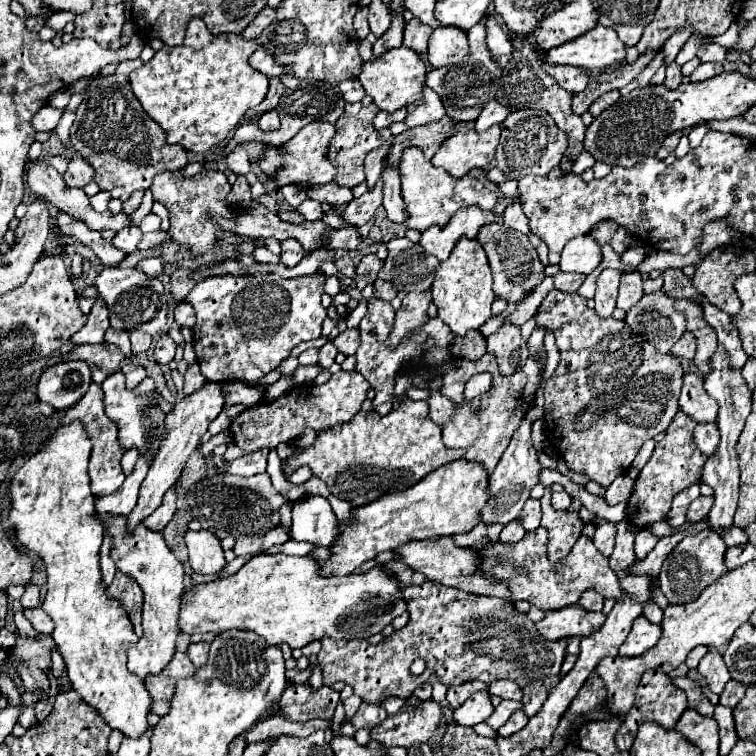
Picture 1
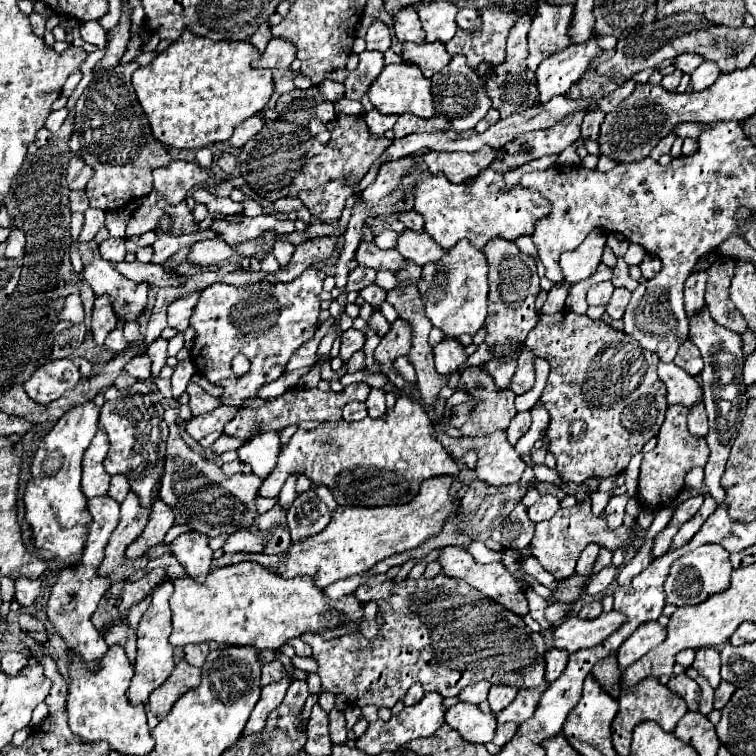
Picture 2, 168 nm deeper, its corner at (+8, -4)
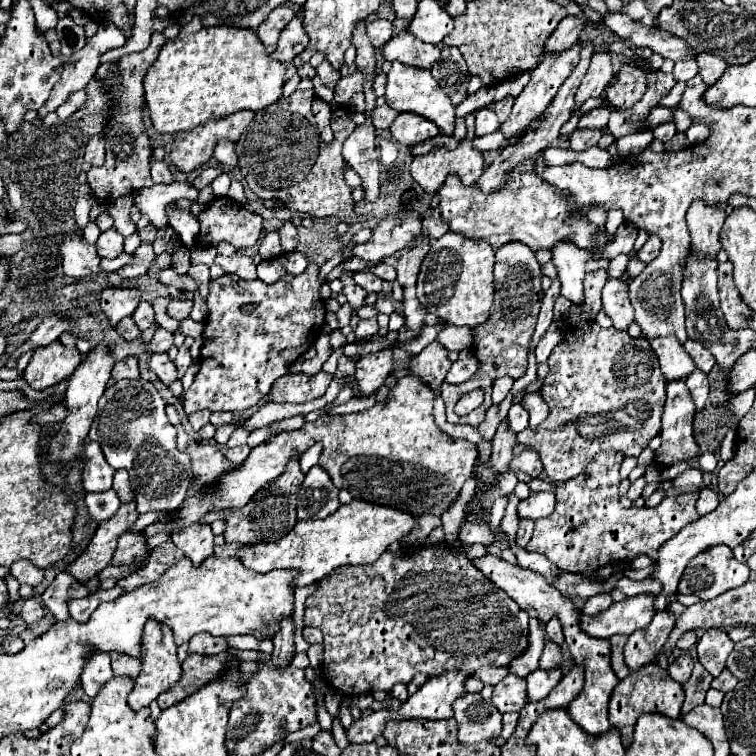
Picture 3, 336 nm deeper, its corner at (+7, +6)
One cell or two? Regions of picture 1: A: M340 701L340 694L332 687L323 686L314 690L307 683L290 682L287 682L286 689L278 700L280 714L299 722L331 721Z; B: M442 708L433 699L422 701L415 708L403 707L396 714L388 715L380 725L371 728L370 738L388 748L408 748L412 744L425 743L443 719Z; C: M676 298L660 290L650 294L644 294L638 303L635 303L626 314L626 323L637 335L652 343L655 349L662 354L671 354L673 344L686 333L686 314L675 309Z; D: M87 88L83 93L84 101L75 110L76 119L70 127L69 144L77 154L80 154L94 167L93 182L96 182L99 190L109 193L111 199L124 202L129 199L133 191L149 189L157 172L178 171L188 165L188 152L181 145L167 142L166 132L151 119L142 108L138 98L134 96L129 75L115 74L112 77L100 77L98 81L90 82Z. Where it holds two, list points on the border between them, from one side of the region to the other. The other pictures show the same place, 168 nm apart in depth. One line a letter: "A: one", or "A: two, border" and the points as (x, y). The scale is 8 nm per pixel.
A: one
B: one
C: one
D: one

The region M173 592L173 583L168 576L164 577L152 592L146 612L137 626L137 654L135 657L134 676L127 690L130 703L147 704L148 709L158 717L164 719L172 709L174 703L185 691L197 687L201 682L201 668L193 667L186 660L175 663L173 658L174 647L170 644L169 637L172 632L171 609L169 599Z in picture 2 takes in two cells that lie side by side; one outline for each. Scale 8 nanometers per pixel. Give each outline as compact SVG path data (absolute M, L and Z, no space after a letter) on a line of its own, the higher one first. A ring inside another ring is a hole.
M168 576L164 577L152 592L146 612L142 614L142 618L137 626L137 654L135 657L134 676L130 682L130 688L127 690L127 696L130 703L147 704L148 697L152 691L160 687L168 676L172 674L175 667L173 658L174 647L170 644L169 637L172 632L171 625L171 609L169 599L173 592L173 583Z
M186 660L175 663L172 674L148 697L148 709L158 719L164 719L178 698L184 696L185 691L198 686L201 674L201 668L193 667Z

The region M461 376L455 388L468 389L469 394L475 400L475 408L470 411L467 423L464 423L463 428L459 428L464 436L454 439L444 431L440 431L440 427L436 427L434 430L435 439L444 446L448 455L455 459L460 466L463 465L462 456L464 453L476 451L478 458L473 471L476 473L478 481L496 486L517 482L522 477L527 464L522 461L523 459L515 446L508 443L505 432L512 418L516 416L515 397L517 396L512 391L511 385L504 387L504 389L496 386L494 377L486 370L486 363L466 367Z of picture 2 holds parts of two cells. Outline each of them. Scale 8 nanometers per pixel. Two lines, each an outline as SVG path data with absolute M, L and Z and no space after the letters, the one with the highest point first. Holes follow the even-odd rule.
M486 363L480 365L466 367L462 371L462 377L458 382L456 389L468 389L470 395L474 397L475 408L470 411L467 423L464 423L463 428L459 428L462 435L485 436L491 435L496 430L507 430L512 418L516 416L515 397L517 397L511 389L511 385L500 389L494 383L494 377L486 370Z
M436 427L434 430L435 439L444 446L444 449L448 452L448 455L457 461L460 466L463 465L462 459L464 453L468 451L476 451L478 458L476 459L476 467L474 467L474 473L478 477L478 481L488 483L489 485L508 485L510 483L520 480L526 469L527 464L522 461L521 455L515 449L515 446L510 445L507 441L505 430L496 430L491 435L485 436L462 436L458 439L454 439L450 435L440 431L440 427Z

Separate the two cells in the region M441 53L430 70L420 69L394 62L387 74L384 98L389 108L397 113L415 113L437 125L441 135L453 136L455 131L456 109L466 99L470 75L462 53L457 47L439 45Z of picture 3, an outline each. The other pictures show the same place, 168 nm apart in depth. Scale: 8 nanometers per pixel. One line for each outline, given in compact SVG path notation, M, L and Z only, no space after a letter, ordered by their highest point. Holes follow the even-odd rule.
M439 45L441 53L435 64L430 67L431 75L437 80L441 90L449 96L454 106L459 105L466 99L467 85L470 75L462 53L457 47Z
M394 62L391 71L387 74L386 93L384 98L389 104L389 108L397 113L415 113L420 117L425 117L433 124L437 125L441 135L453 136L455 131L456 109L449 96L441 90L437 80L431 75L431 70L420 69Z

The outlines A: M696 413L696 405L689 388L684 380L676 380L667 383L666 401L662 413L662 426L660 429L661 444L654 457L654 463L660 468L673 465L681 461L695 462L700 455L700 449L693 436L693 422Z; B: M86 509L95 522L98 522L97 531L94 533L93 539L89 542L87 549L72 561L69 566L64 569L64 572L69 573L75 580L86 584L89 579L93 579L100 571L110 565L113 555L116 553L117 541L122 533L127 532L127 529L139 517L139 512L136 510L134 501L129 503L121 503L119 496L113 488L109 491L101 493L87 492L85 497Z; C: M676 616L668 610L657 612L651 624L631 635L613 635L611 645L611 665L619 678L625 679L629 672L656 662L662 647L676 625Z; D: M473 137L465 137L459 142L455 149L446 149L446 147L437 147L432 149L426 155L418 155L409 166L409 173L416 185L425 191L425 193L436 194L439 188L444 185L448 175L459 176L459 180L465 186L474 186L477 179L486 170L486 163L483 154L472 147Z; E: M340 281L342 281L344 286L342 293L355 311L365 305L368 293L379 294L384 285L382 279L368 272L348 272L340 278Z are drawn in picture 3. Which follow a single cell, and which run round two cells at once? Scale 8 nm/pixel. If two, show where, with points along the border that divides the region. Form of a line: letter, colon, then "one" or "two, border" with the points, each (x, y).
A: one
B: two, border (122, 503), (111, 516), (99, 523)
C: two, border (628, 636), (623, 646), (623, 659), (630, 671)
D: one
E: two, border (354, 273), (352, 278), (368, 292)

